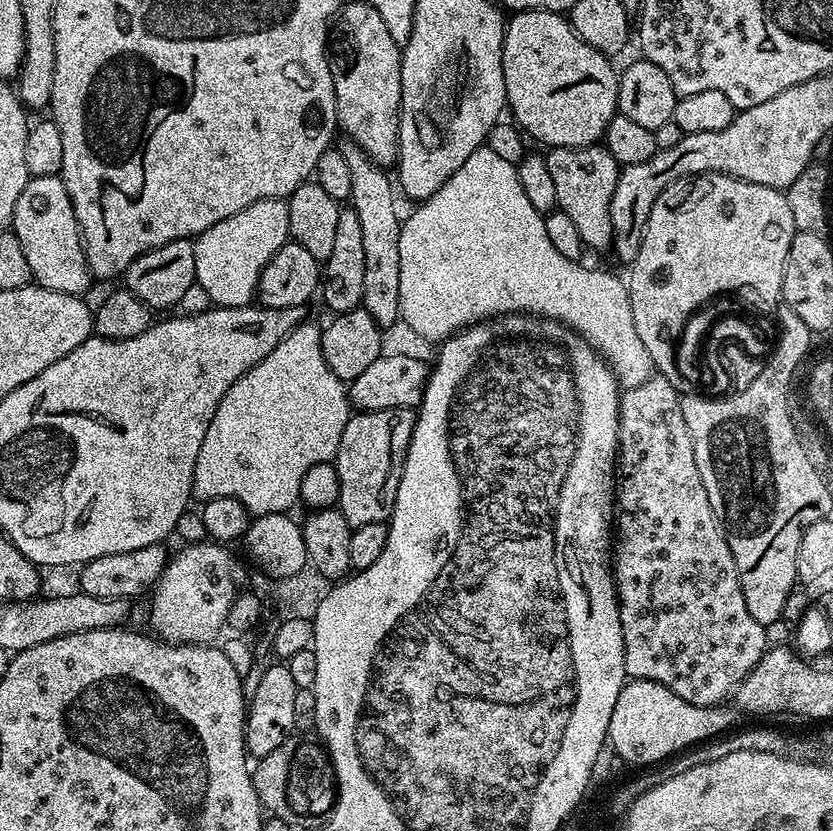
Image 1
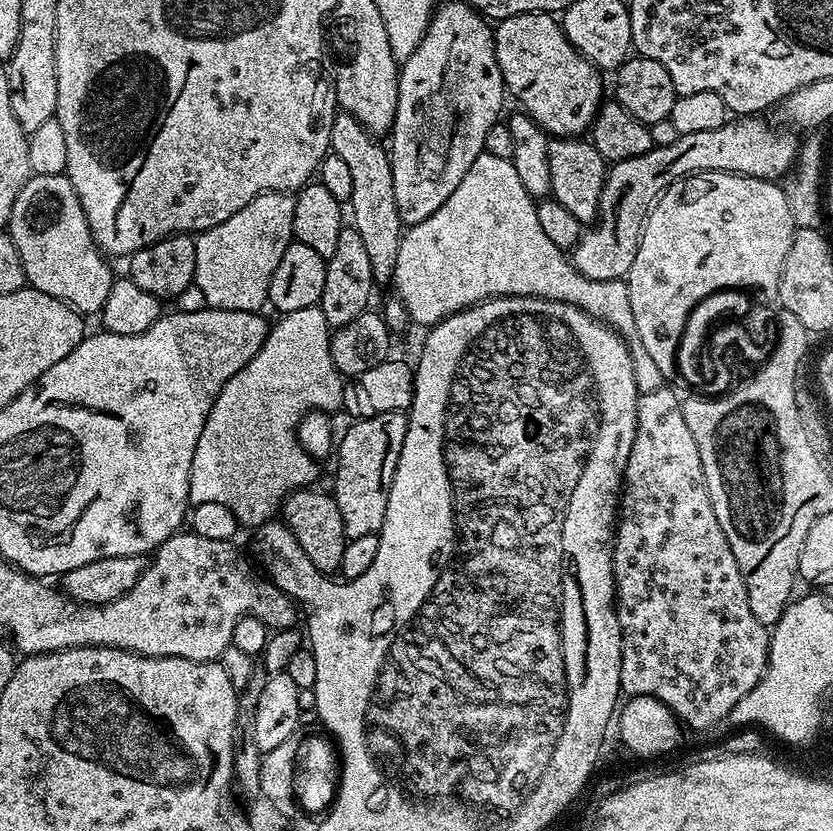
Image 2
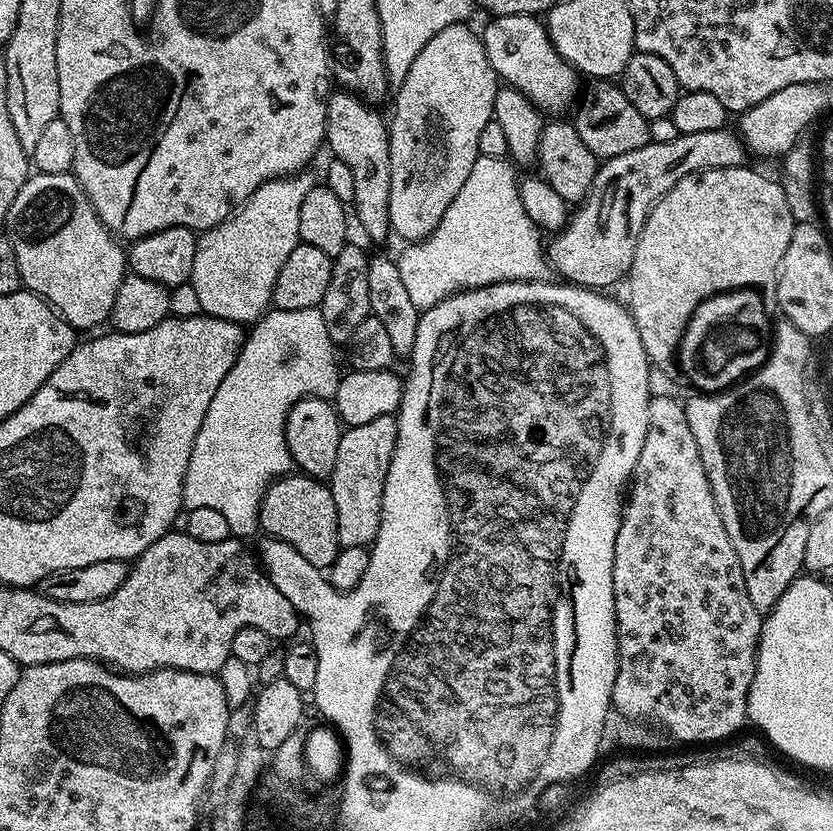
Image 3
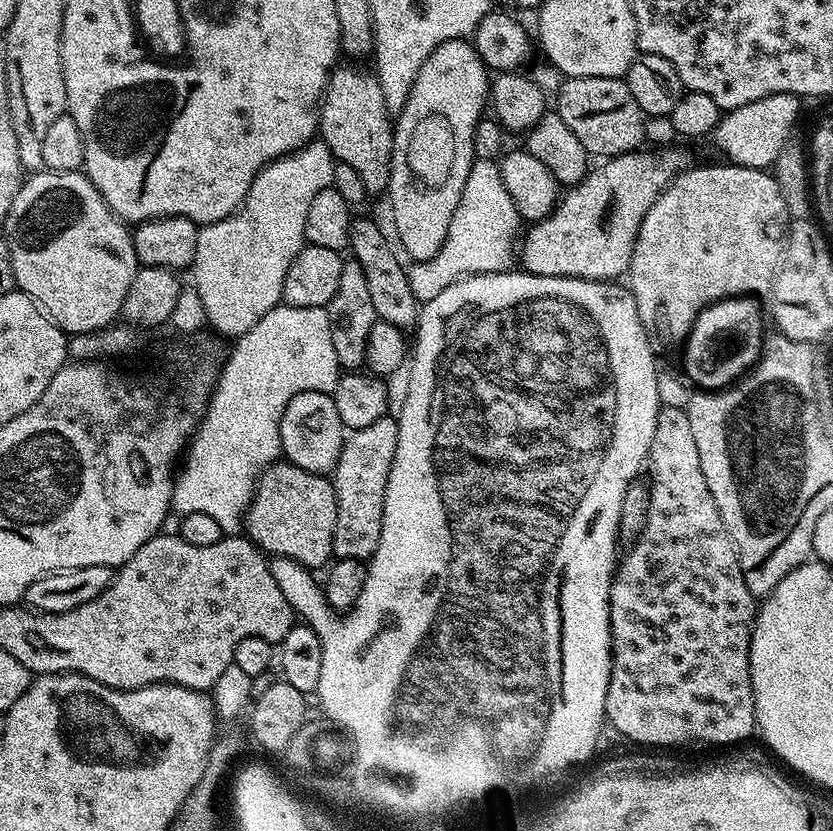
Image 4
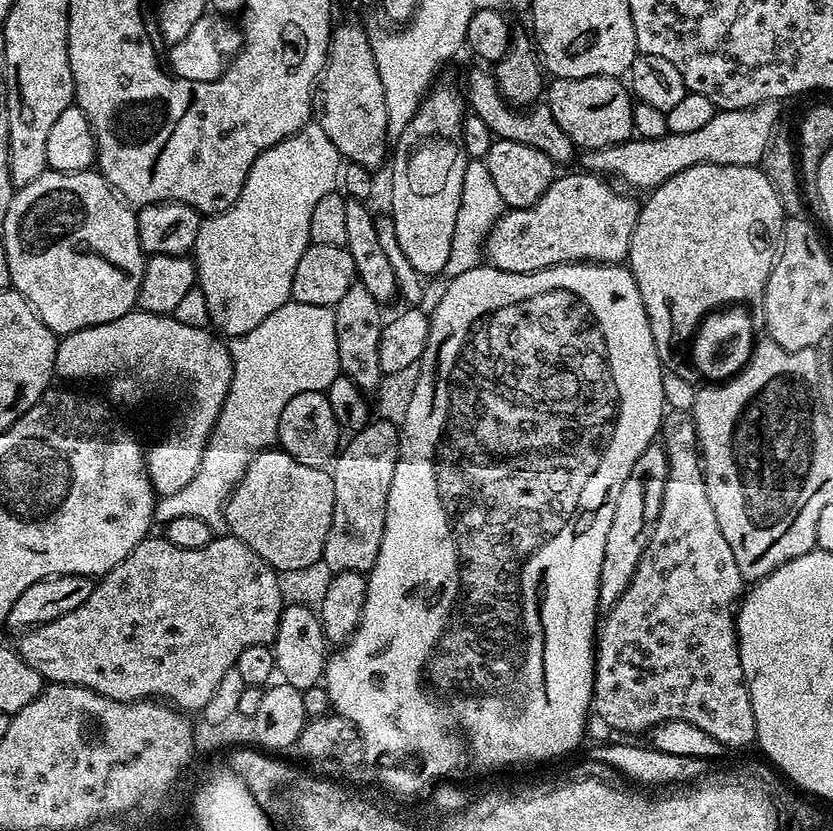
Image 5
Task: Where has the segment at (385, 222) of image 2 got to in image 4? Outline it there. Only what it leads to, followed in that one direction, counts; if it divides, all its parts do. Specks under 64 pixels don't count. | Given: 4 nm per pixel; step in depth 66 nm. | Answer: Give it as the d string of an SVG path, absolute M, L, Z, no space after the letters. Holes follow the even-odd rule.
M340 68L328 77L320 101L319 139L332 151L339 163L350 166L362 178L369 197L387 193L390 170L394 166L392 151L393 117L382 98L382 86L371 71Z

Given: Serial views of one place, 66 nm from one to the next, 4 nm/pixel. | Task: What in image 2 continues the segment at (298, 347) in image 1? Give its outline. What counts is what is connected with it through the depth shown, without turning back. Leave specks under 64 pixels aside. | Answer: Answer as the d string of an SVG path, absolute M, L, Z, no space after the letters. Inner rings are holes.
M319 306L307 308L306 310L294 310L293 312L285 312L279 317L277 324L273 323L268 330L266 342L262 342L262 348L258 350L258 354L254 354L254 358L250 358L250 362L246 362L246 366L242 366L242 370L238 370L238 374L234 374L234 378L227 380L222 386L222 390L218 394L218 398L214 402L214 406L210 410L210 414L206 418L206 426L202 426L202 435L198 437L198 446L194 446L194 462L190 466L190 494L189 501L192 504L201 504L202 502L218 502L221 506L226 506L226 510L230 510L234 514L237 525L248 527L248 530L261 528L263 524L269 523L273 519L272 516L277 515L278 509L284 503L284 497L289 492L295 492L309 483L308 479L312 476L312 465L314 460L304 449L300 447L297 440L297 428L300 420L309 412L323 412L327 414L335 414L340 412L344 403L344 386L345 377L334 366L334 358L330 358L330 342L332 337L330 329L326 322L326 314L322 314Z

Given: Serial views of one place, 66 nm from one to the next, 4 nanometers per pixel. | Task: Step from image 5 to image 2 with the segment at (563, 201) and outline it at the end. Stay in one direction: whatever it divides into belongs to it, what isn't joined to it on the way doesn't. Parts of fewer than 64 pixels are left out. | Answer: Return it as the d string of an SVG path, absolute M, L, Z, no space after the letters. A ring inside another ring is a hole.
M760 114L732 118L718 130L686 134L680 136L678 142L670 142L670 146L654 146L646 154L638 154L638 158L615 161L604 178L598 215L591 227L581 235L576 247L571 249L572 265L591 280L624 280L630 266L638 263L636 255L640 245L640 232L644 229L648 211L675 180L683 180L685 176L691 176L694 172L733 172L739 176L753 176L759 180L773 182L787 176L792 165L796 163L796 151L800 149L801 141L798 136L796 140L795 131L783 132L780 128L771 128L764 119Z

